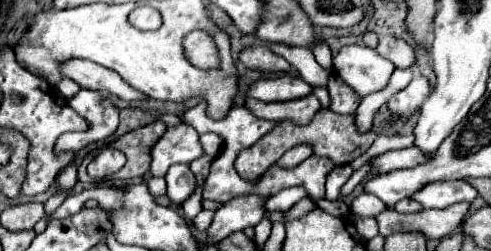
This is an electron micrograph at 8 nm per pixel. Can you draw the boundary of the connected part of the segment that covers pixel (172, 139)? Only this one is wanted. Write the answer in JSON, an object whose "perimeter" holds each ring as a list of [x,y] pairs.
{"perimeter":[[[180,123],[172,129],[166,129],[158,145],[154,145],[150,173],[154,177],[164,177],[170,165],[176,165],[176,163],[188,165],[202,155],[204,155],[204,149],[198,141],[198,133],[194,131],[194,127]]]}

